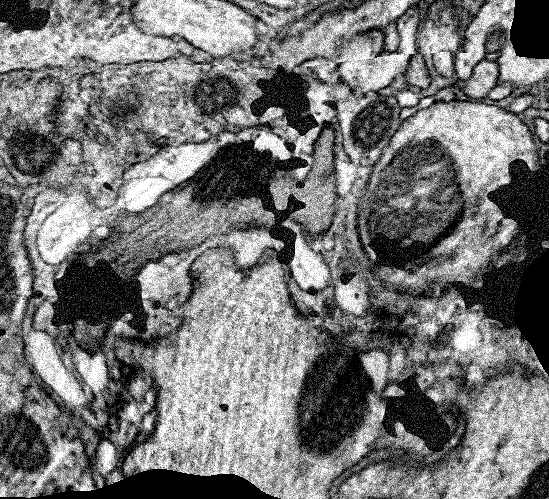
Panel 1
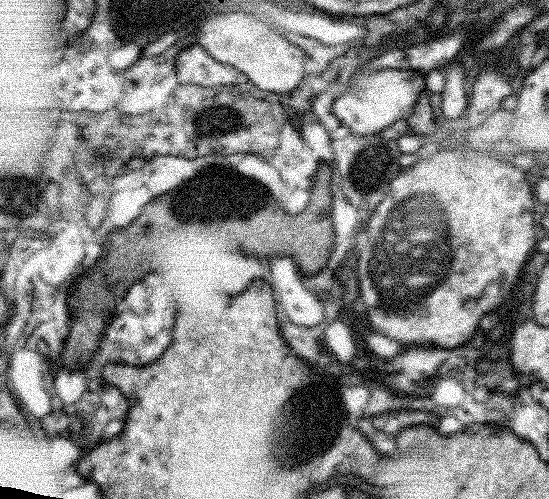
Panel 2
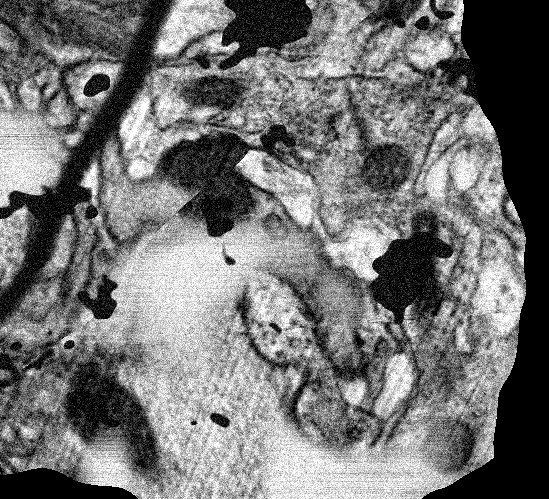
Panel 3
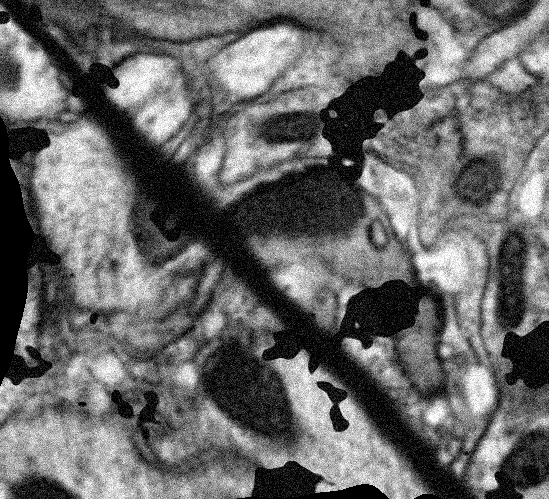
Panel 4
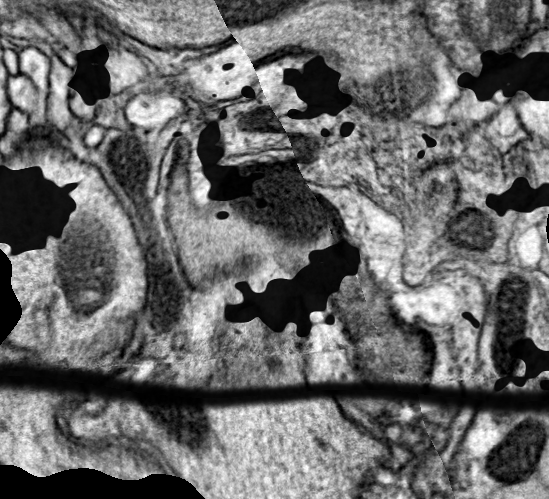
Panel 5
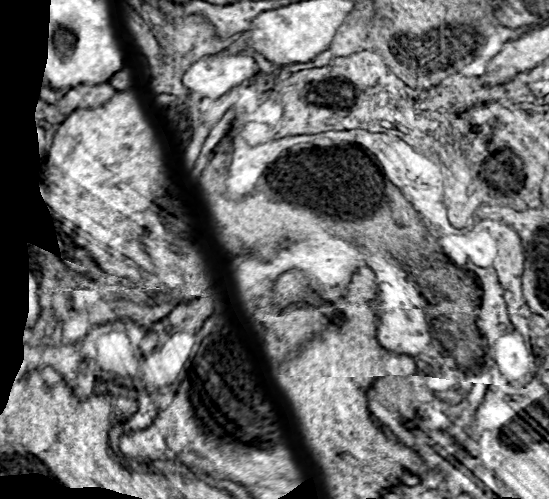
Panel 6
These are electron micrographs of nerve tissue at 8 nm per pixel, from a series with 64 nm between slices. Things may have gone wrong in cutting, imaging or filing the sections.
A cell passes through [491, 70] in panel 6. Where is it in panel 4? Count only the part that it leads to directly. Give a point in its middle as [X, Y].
[504, 44]

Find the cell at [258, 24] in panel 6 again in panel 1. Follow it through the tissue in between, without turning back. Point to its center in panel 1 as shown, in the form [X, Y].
[173, 8]

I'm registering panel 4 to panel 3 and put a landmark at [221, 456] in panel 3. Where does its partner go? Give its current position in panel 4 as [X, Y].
[356, 420]

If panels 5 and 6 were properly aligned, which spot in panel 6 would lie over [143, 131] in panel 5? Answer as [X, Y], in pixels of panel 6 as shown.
[199, 96]

